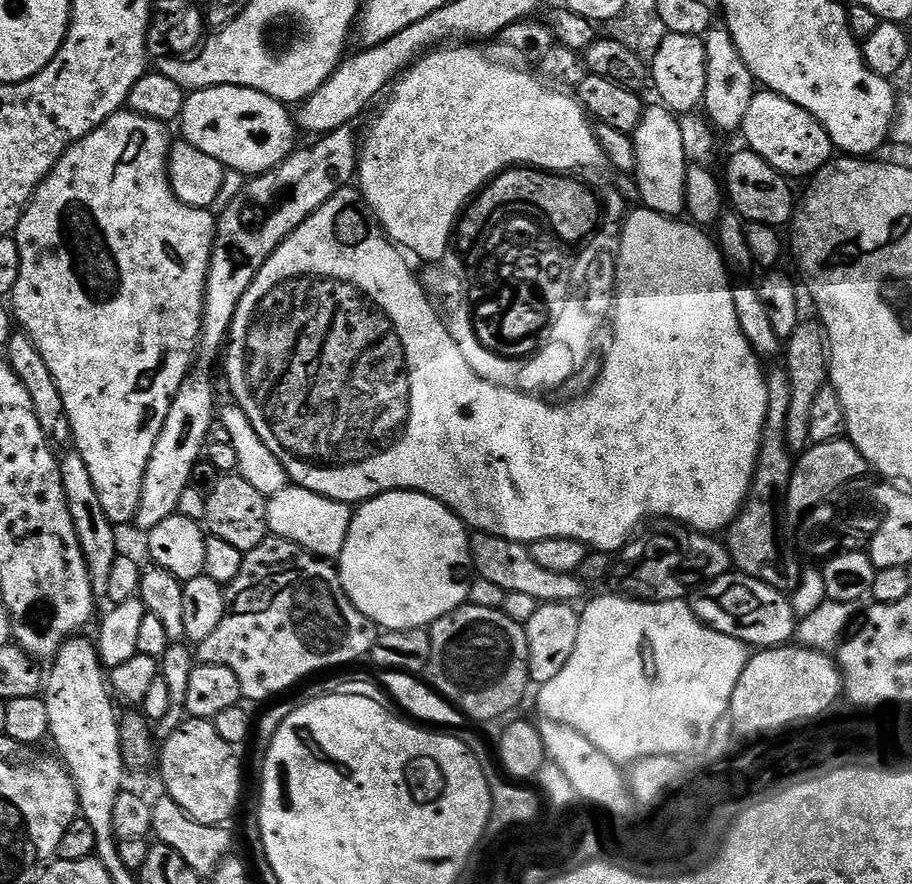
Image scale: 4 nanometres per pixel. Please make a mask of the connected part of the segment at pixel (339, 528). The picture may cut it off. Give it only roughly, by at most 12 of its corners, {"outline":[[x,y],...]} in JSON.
{"outline":[[295,486],[267,503],[268,531],[339,558],[353,505]]}

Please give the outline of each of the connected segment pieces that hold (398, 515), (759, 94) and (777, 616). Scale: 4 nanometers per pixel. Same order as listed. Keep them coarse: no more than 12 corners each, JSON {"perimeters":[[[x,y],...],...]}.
{"perimeters":[[[421,492],[365,500],[344,592],[377,629],[469,603],[470,532]],[[760,90],[742,133],[783,176],[811,178],[832,139],[802,106]],[[735,570],[690,603],[707,628],[756,650],[798,624],[785,593]]]}

